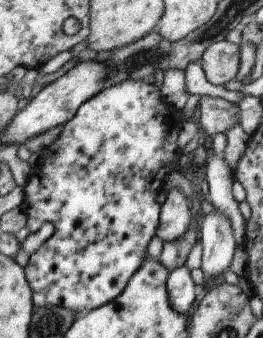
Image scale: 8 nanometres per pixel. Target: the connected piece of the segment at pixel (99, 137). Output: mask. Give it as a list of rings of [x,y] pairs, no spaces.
[[[125,80],[121,84],[102,89],[96,96],[83,102],[73,118],[63,124],[59,136],[49,146],[38,152],[38,160],[34,168],[31,169],[31,174],[29,174],[27,182],[25,182],[25,186],[21,189],[23,194],[21,209],[26,216],[26,227],[29,232],[36,232],[44,222],[49,222],[53,225],[53,232],[37,250],[29,255],[27,264],[22,268],[31,292],[31,304],[33,307],[61,306],[61,308],[67,308],[75,316],[78,316],[83,312],[86,313],[93,310],[93,308],[107,304],[107,302],[117,298],[123,292],[123,288],[129,282],[129,278],[133,276],[133,272],[137,272],[137,268],[143,264],[143,260],[147,256],[148,243],[156,231],[161,202],[159,200],[155,201],[155,197],[163,194],[167,188],[166,176],[176,173],[179,149],[175,140],[182,122],[180,111],[175,106],[160,99],[160,90],[154,83]]]

